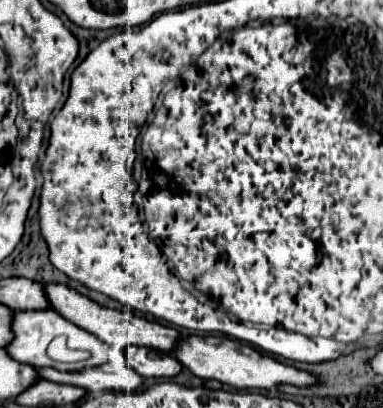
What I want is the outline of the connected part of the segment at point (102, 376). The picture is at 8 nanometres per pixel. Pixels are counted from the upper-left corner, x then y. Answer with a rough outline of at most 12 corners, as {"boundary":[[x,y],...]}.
{"boundary":[[110,364],[60,372],[36,368],[40,378],[88,392],[134,392],[142,378]]}

